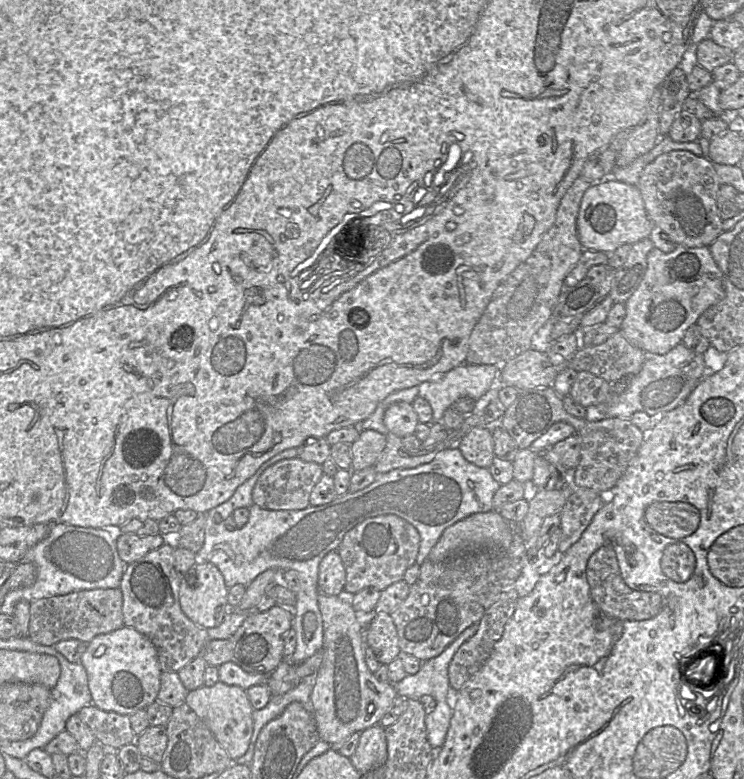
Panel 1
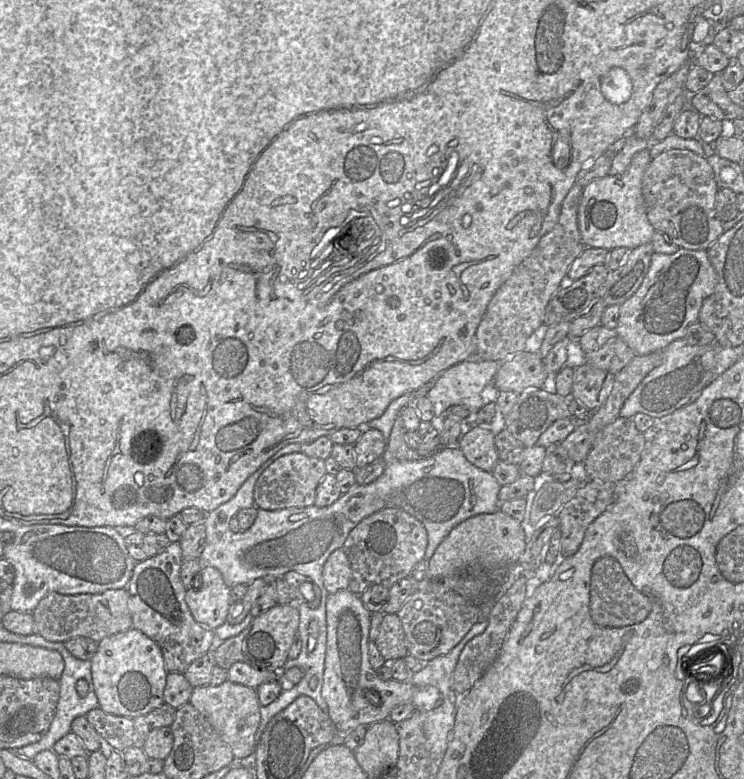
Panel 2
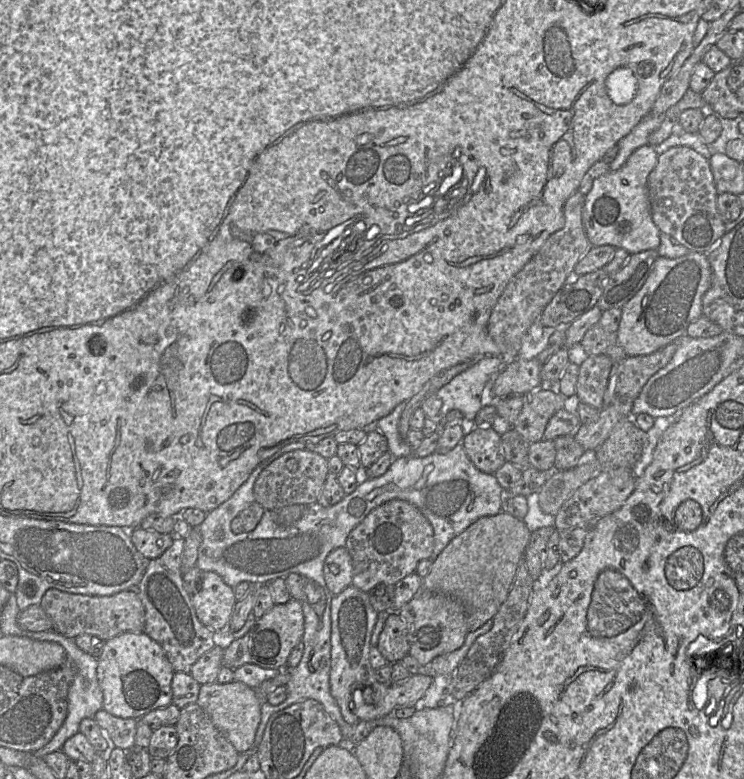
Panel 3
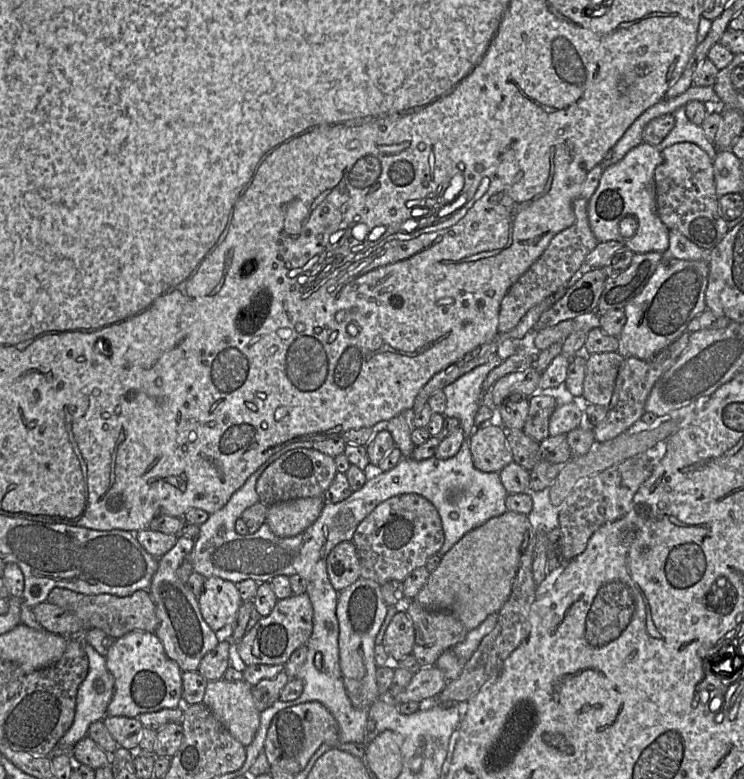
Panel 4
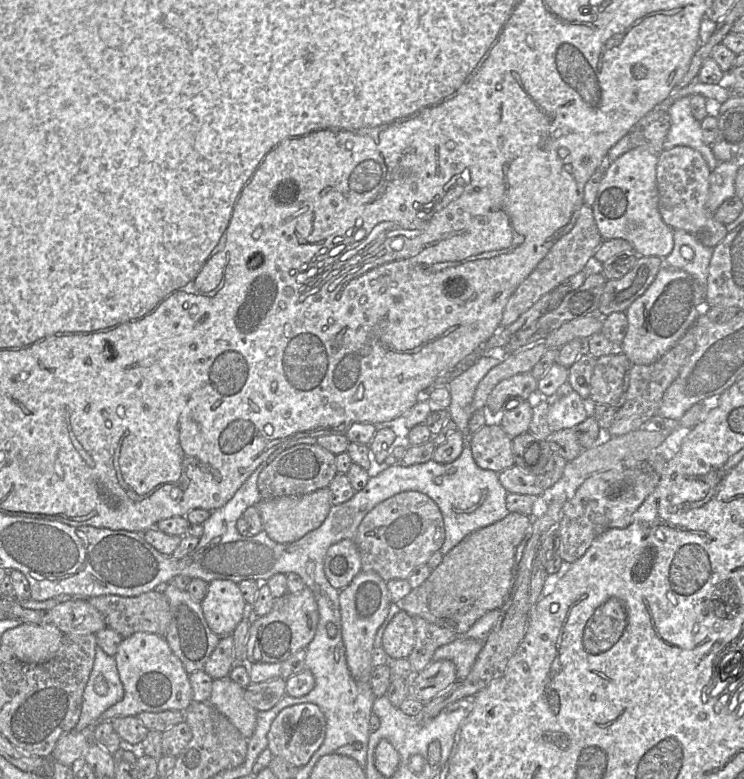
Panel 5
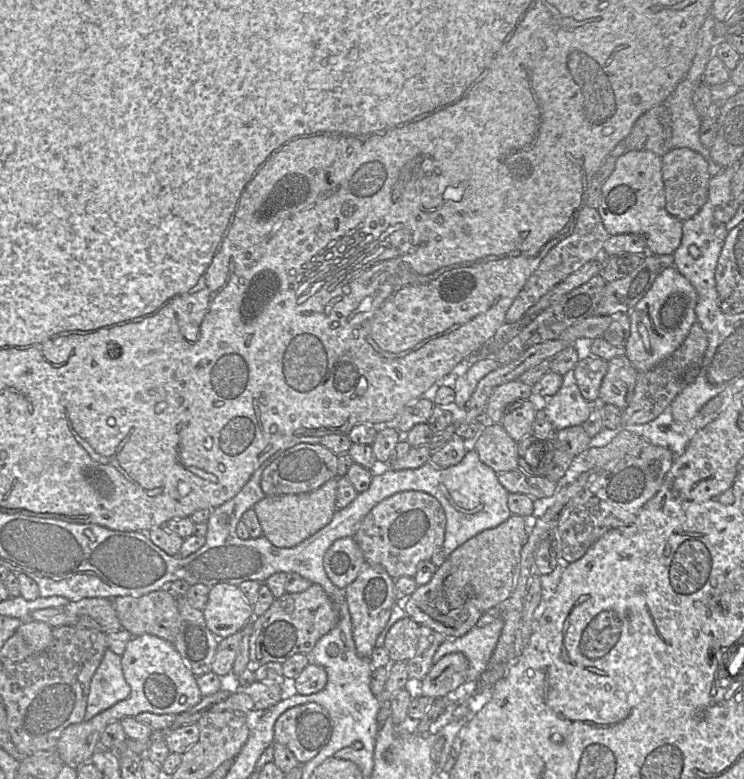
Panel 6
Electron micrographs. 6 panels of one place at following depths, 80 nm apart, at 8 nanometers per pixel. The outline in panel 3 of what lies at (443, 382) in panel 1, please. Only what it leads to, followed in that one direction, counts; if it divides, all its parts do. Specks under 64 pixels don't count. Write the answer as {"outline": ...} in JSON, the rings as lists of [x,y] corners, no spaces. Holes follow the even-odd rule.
{"outline":[[[500,356],[483,357],[441,387],[436,393],[442,401],[440,415],[459,410],[464,416],[464,423],[473,425],[477,413],[482,408],[485,387],[492,383],[505,362]]]}

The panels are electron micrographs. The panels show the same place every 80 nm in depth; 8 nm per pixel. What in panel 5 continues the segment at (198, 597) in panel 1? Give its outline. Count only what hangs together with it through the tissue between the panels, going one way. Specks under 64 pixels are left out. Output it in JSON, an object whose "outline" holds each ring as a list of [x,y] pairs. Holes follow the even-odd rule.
{"outline":[[[230,580],[211,581],[201,608],[209,628],[220,637],[232,635],[249,613],[238,584]]]}

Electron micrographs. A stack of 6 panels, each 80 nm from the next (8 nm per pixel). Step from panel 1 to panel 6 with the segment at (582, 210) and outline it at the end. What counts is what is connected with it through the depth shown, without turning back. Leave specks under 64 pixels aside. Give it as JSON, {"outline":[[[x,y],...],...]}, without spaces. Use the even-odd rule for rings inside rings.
{"outline":[[[629,150],[616,158],[615,169],[602,183],[601,200],[597,208],[607,232],[617,234],[640,234],[646,239],[647,254],[673,254],[683,235],[683,222],[668,213],[665,207],[665,189],[662,178],[661,157],[649,150]]]}

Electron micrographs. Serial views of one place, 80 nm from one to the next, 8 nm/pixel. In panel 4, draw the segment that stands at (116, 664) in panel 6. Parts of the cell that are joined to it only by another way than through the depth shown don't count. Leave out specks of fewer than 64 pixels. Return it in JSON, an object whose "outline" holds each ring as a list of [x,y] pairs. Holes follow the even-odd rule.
{"outline":[[[83,641],[82,646],[88,656],[89,670],[77,691],[74,721],[59,740],[57,752],[71,750],[74,744],[88,736],[90,724],[106,716],[114,693],[114,678],[106,667],[105,657]]]}

